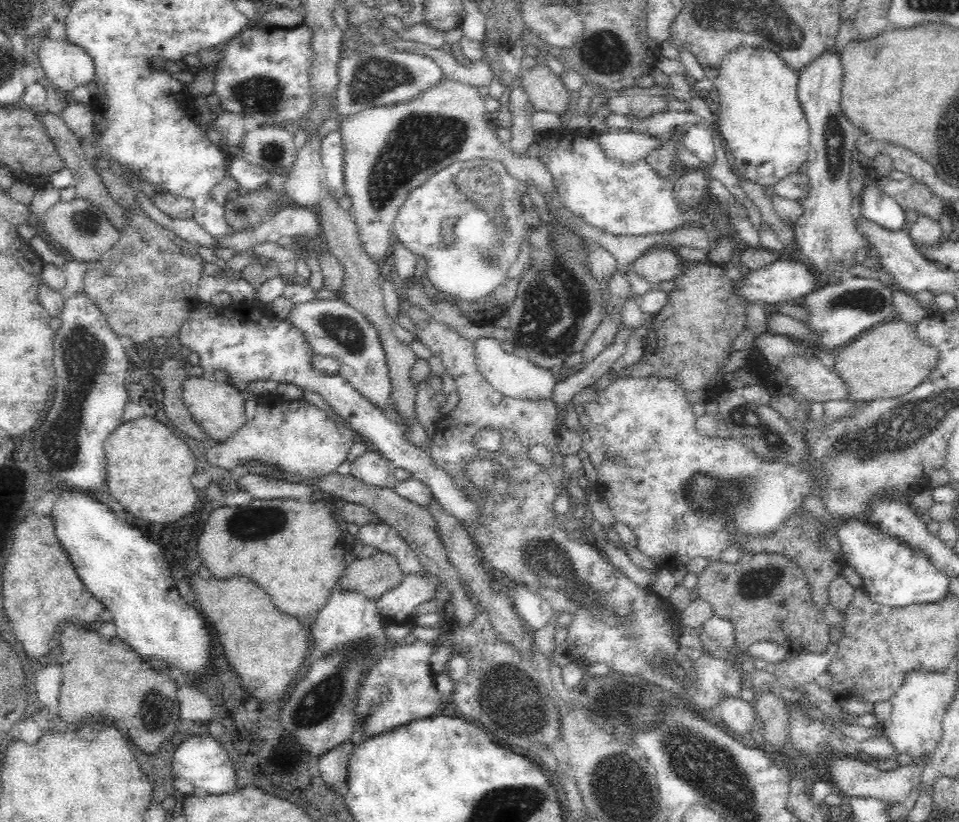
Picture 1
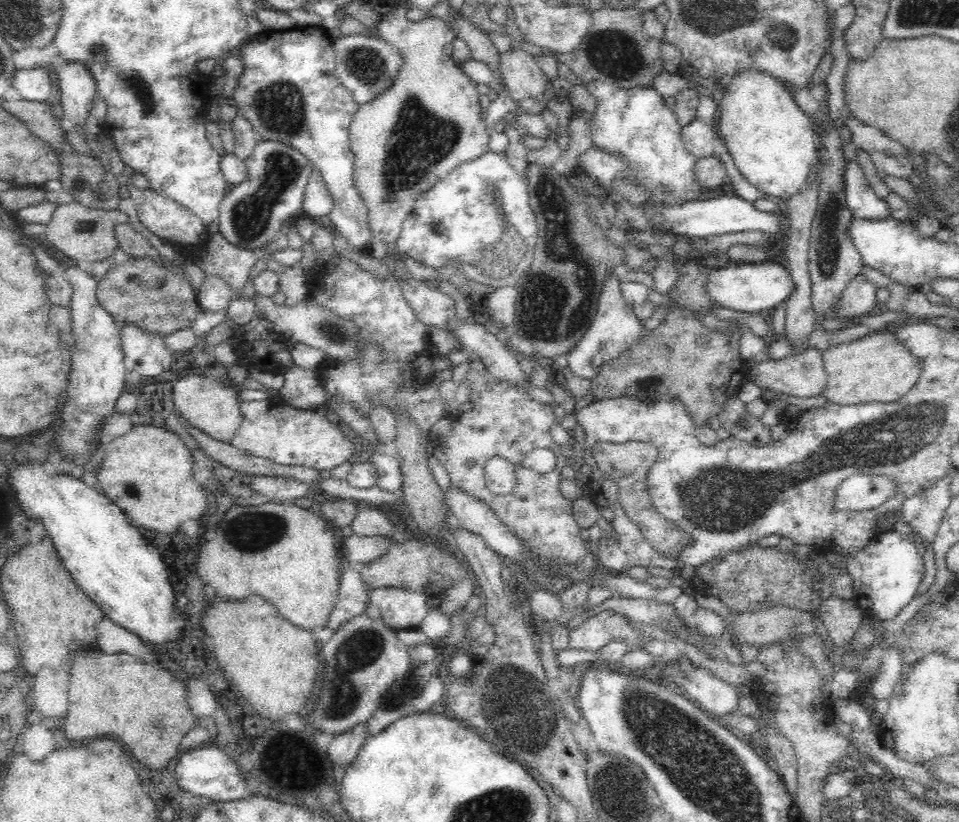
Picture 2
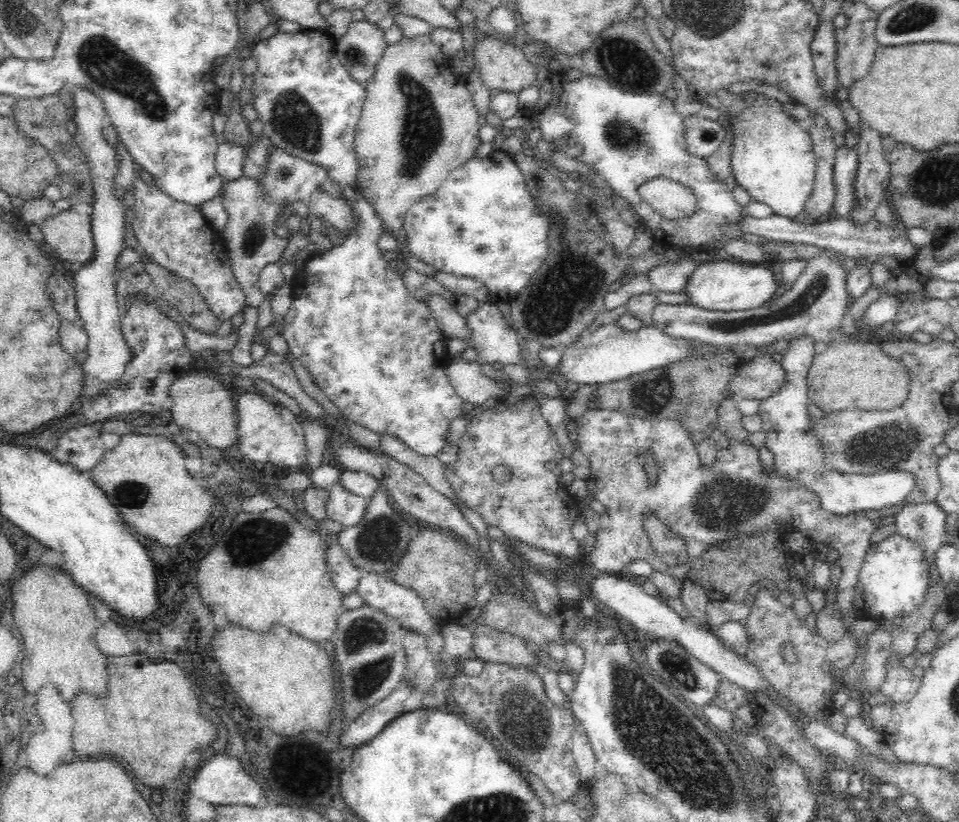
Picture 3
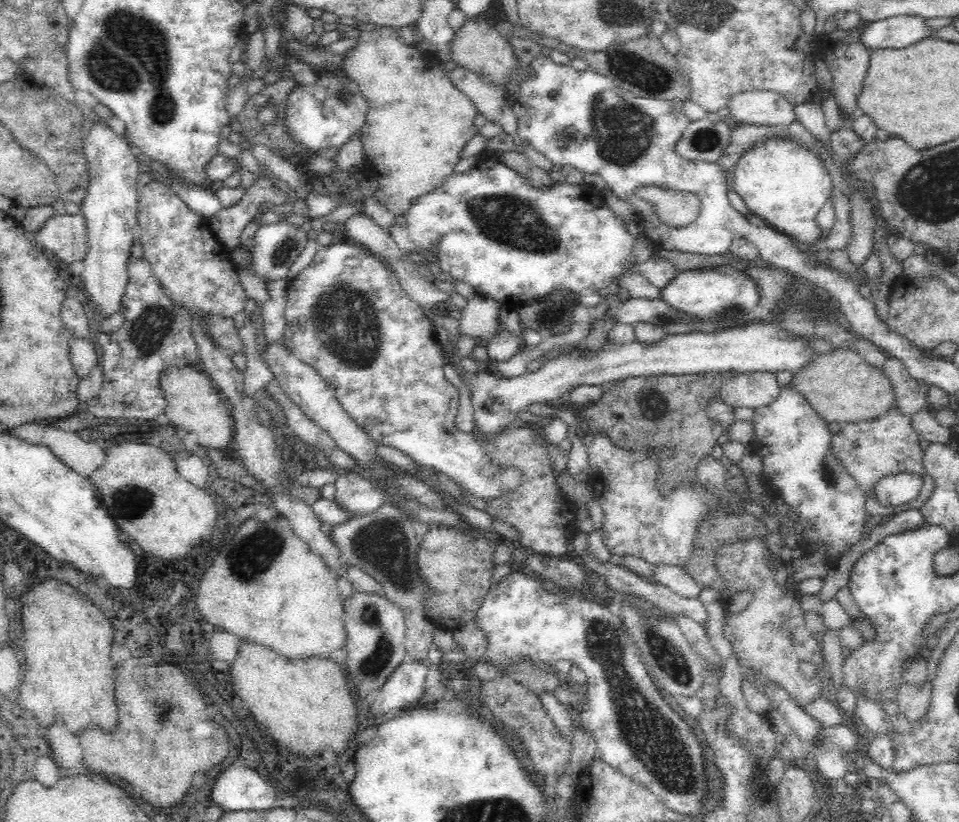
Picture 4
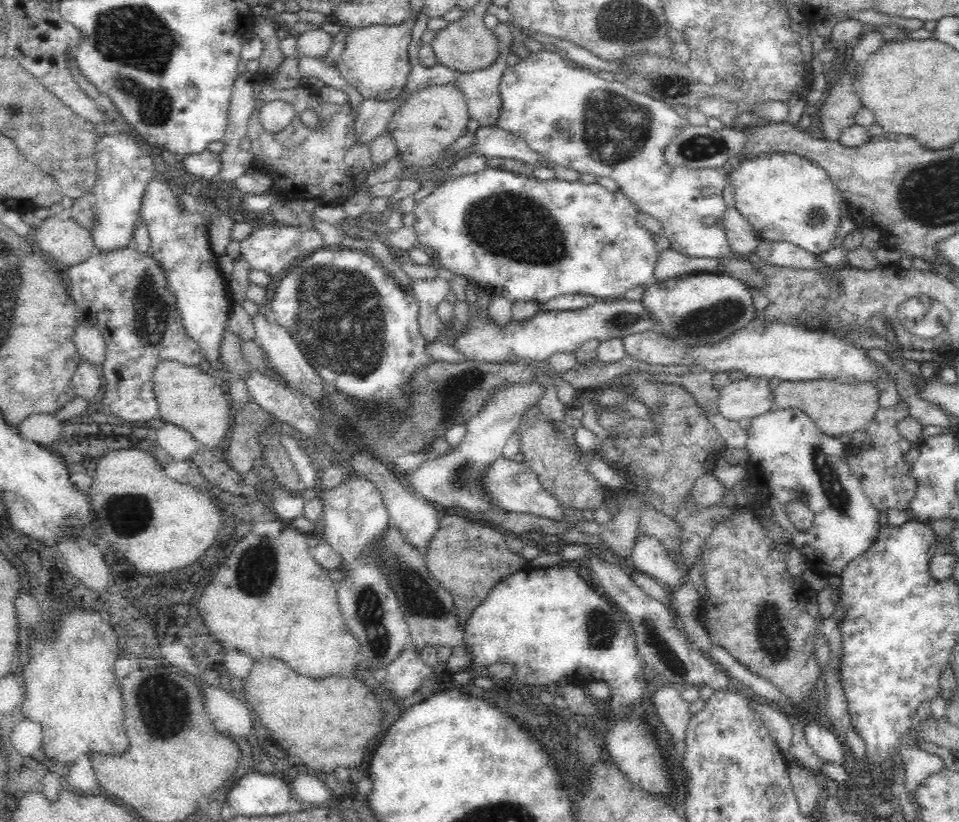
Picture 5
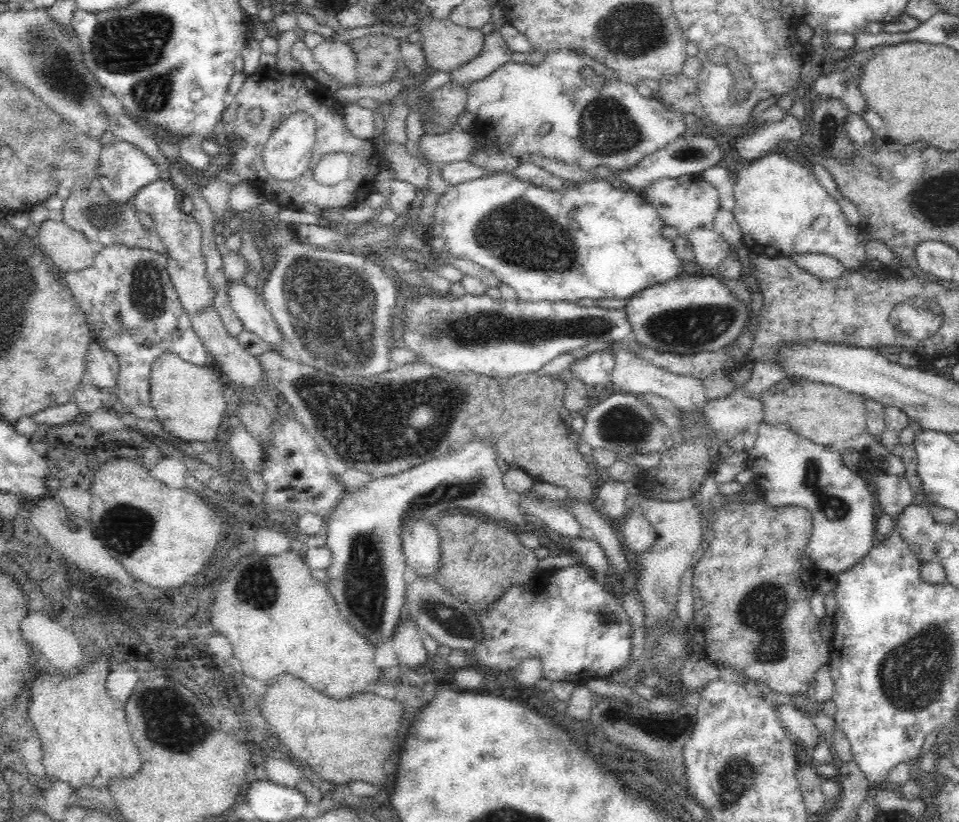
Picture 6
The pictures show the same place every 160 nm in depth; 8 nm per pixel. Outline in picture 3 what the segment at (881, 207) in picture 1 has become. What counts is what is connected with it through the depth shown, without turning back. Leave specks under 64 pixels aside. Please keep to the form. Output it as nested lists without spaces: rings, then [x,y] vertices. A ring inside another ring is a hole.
[[[846,144],[838,147],[833,164],[835,178],[835,202],[829,214],[831,218],[846,217],[854,206],[854,178],[858,170],[858,152]]]

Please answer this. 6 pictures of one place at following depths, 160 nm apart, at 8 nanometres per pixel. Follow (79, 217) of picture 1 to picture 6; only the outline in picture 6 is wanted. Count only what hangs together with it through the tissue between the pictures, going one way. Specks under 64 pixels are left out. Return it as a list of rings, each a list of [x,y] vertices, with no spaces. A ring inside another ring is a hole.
[[[50,219],[39,224],[35,243],[46,258],[64,272],[88,268],[98,248],[64,221]]]

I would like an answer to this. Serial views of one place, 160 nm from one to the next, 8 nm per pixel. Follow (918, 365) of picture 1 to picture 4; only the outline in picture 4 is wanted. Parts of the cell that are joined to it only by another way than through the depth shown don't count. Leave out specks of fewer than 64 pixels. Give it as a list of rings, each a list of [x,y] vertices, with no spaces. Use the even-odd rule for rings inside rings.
[[[834,349],[817,356],[790,380],[790,387],[804,397],[826,424],[857,423],[875,419],[894,408],[894,391],[882,369],[864,361],[854,350]]]

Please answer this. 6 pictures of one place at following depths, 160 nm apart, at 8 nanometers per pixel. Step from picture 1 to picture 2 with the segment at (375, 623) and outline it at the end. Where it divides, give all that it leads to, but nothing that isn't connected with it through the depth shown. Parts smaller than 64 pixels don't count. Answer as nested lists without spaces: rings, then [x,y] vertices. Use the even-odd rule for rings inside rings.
[[[342,566],[341,576],[338,578],[337,599],[327,620],[328,628],[340,629],[352,616],[365,614],[364,608],[369,603],[366,588],[358,568]]]

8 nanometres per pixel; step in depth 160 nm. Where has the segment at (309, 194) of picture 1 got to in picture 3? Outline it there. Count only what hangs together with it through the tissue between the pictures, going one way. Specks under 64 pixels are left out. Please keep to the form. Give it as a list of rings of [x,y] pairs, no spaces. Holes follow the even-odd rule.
[[[315,189],[307,204],[308,214],[319,216],[326,225],[339,234],[353,231],[357,227],[355,212],[340,197],[334,197],[320,189]]]

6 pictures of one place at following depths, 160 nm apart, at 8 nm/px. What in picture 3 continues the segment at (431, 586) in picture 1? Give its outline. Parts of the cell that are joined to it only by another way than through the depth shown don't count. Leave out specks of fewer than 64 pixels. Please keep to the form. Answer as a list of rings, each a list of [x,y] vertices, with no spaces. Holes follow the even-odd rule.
[[[362,572],[356,588],[366,603],[396,618],[404,629],[411,629],[426,639],[439,630],[423,600],[395,580],[378,573]]]

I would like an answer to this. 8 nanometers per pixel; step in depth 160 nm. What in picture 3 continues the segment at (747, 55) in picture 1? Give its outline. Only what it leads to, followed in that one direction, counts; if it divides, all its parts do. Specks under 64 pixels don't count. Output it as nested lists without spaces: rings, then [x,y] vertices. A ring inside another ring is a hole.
[[[756,96],[751,107],[739,117],[730,119],[728,128],[733,124],[738,128],[731,158],[736,183],[746,189],[750,200],[768,205],[772,214],[796,221],[814,190],[817,171],[816,156],[805,123],[786,115],[776,99]]]

